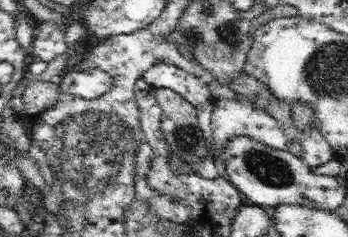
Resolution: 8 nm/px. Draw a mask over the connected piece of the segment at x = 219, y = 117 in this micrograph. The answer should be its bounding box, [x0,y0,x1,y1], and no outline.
[211,94,288,155]

